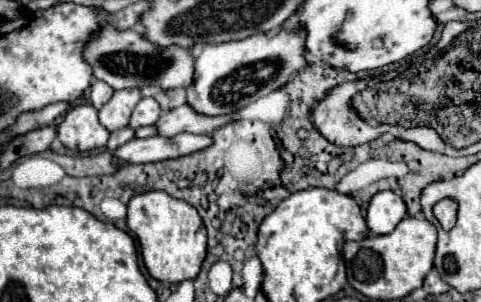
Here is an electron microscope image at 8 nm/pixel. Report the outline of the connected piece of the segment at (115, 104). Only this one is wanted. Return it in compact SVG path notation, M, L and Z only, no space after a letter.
M120 89L114 91L112 99L100 109L100 123L108 131L116 131L122 127L128 127L128 115L132 115L132 107L142 99L140 89Z

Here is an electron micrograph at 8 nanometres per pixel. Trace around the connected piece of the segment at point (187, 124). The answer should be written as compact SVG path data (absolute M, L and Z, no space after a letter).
M180 105L168 113L162 113L160 119L154 123L158 135L174 137L180 133L196 133L196 135L210 135L214 129L232 121L232 115L220 115L208 119L206 115L196 115L188 105Z

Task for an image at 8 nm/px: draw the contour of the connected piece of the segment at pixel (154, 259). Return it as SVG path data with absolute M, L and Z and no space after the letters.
M148 191L130 199L126 221L140 241L144 265L154 279L170 285L198 277L206 257L206 227L192 205L170 197L166 191Z

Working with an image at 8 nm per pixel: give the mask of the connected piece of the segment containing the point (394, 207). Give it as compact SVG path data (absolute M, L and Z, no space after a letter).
M380 191L372 197L366 223L372 233L386 235L406 217L406 205L394 191Z

